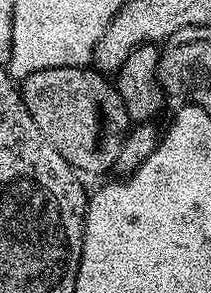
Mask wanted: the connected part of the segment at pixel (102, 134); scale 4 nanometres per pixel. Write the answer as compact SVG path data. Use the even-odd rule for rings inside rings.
M78 65L35 71L21 81L23 102L29 115L33 115L33 123L37 123L41 135L57 147L71 168L83 175L110 174L117 155L121 155L121 143L125 143L128 131L133 128L118 88L106 80L110 81L98 68Z

